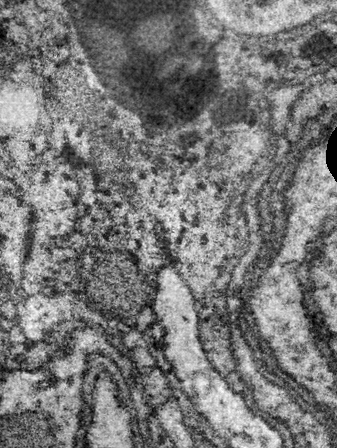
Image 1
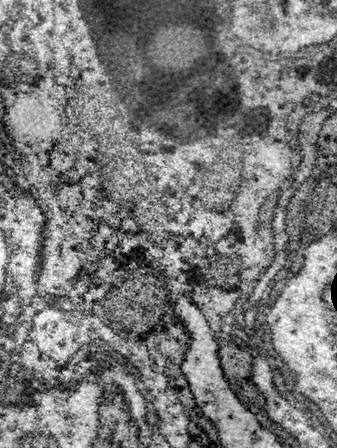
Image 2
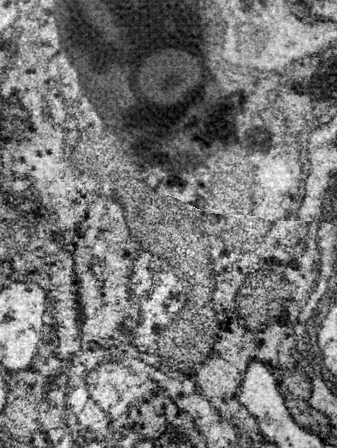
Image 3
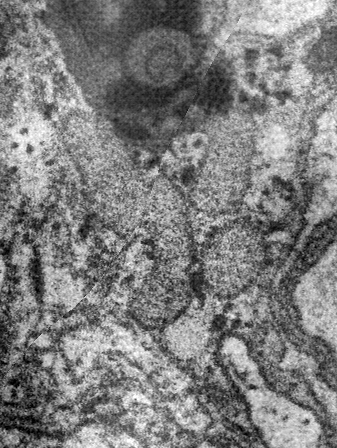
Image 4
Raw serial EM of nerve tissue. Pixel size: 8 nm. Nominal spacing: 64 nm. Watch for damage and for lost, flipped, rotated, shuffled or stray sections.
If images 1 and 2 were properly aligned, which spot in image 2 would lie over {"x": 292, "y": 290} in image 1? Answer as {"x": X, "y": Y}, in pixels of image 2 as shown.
{"x": 304, "y": 310}

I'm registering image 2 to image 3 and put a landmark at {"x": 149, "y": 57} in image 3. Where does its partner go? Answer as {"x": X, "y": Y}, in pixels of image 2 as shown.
{"x": 159, "y": 25}

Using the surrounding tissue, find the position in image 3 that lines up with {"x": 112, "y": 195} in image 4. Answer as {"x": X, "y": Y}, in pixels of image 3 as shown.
{"x": 148, "y": 223}

